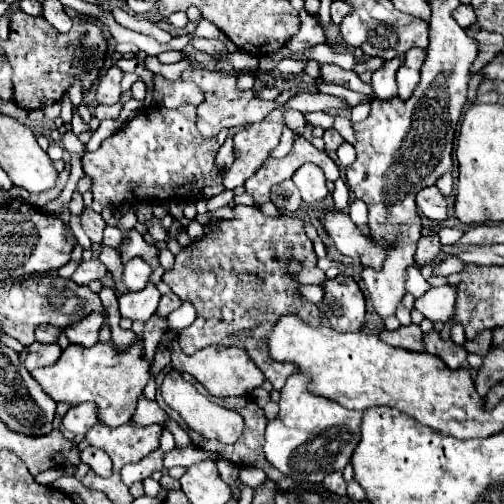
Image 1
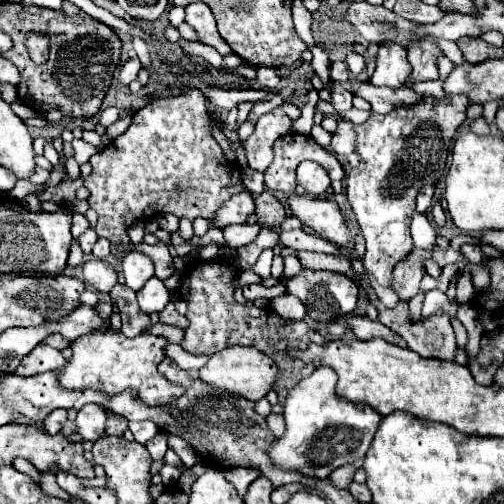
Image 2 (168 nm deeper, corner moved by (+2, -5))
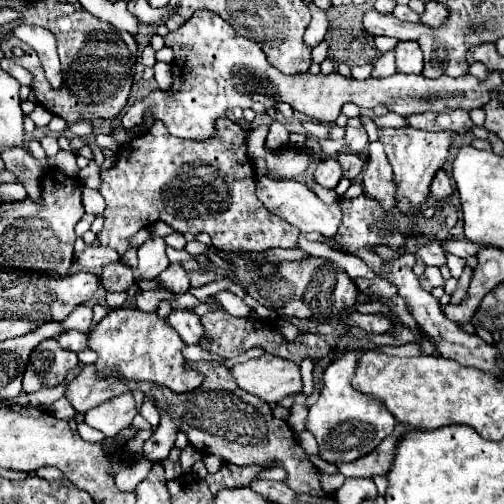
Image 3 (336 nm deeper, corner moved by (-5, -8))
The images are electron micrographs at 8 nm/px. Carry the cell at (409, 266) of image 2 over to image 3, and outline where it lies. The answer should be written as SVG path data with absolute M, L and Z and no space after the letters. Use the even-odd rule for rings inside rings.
M377 276L371 280L369 278L355 278L355 284L363 294L367 294L371 298L379 298L379 296L393 298L397 294L397 288L391 282L387 282L385 278L377 278Z

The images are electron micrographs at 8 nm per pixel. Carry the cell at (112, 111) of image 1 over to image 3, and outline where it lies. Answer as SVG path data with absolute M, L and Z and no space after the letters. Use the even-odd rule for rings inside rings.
M199 10L187 20L179 30L169 32L165 36L165 46L173 50L173 84L169 90L153 90L139 104L127 108L121 118L125 128L141 126L145 122L147 112L151 112L153 120L165 124L167 132L179 138L189 140L207 140L215 134L215 124L219 118L227 118L227 112L233 108L251 108L255 102L263 102L269 108L277 110L277 102L289 104L293 110L303 116L333 124L341 114L343 104L353 102L361 108L385 106L389 112L395 112L403 118L419 112L443 112L445 108L461 108L473 110L487 104L489 92L501 86L499 72L489 72L485 82L473 78L471 74L449 78L439 76L435 80L425 78L423 74L393 74L385 78L367 78L355 80L345 78L337 72L331 74L283 74L275 66L271 66L259 50L259 46L243 36L239 36L227 22L223 22L215 12Z

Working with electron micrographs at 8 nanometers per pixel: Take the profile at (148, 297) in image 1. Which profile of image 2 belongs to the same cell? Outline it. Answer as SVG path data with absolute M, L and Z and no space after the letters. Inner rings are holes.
M158 277L148 279L146 285L136 295L138 295L140 311L146 313L146 315L162 311L166 307L166 303L170 301L170 293L168 293L168 289L164 287L164 283Z

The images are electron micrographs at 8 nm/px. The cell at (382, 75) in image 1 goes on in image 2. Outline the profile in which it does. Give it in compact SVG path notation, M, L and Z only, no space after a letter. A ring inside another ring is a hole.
M382 43L376 55L376 71L370 83L376 87L384 85L390 89L400 89L408 73L410 73L410 65L406 61L406 49L402 49L402 45L398 43L394 45Z

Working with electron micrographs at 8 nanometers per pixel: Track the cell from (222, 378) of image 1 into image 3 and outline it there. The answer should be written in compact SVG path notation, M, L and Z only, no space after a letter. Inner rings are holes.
M271 354L237 364L231 368L231 374L243 390L265 402L281 402L285 396L295 396L303 390L299 366Z

